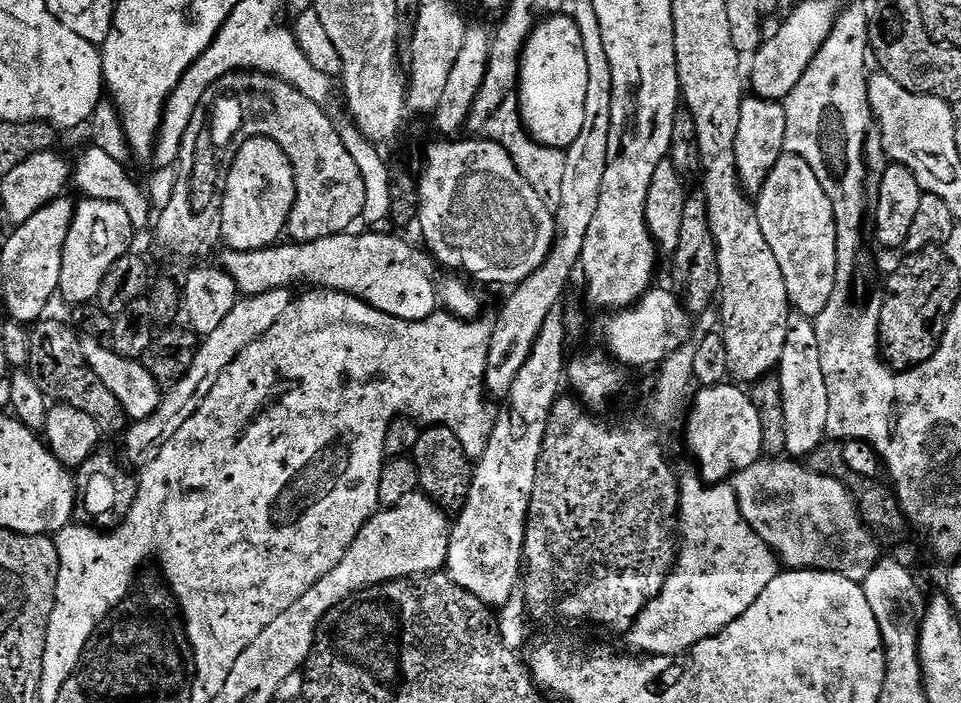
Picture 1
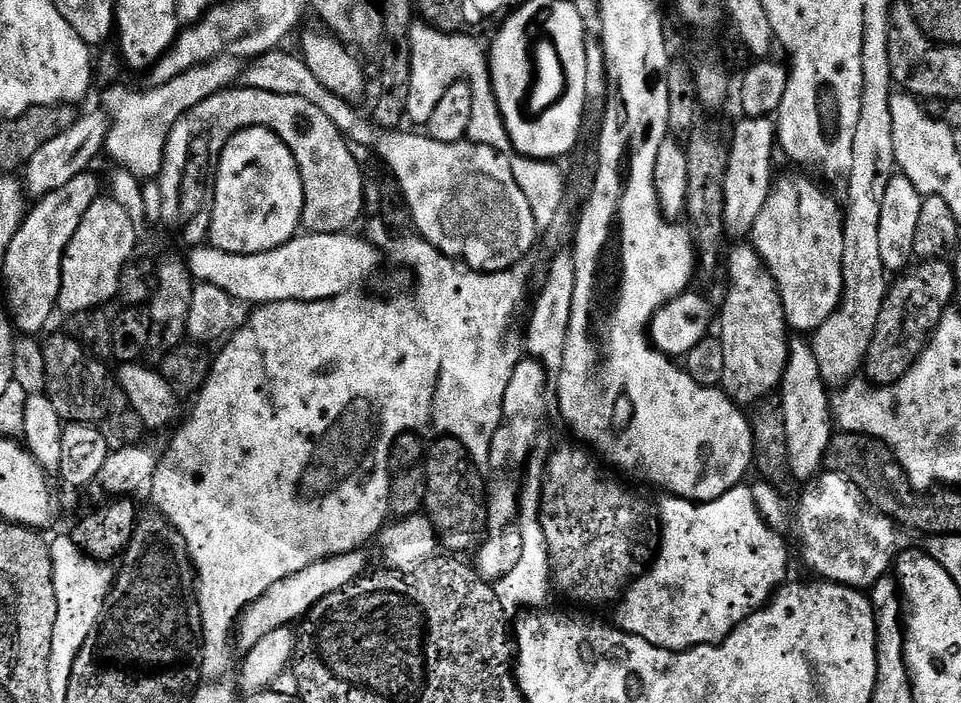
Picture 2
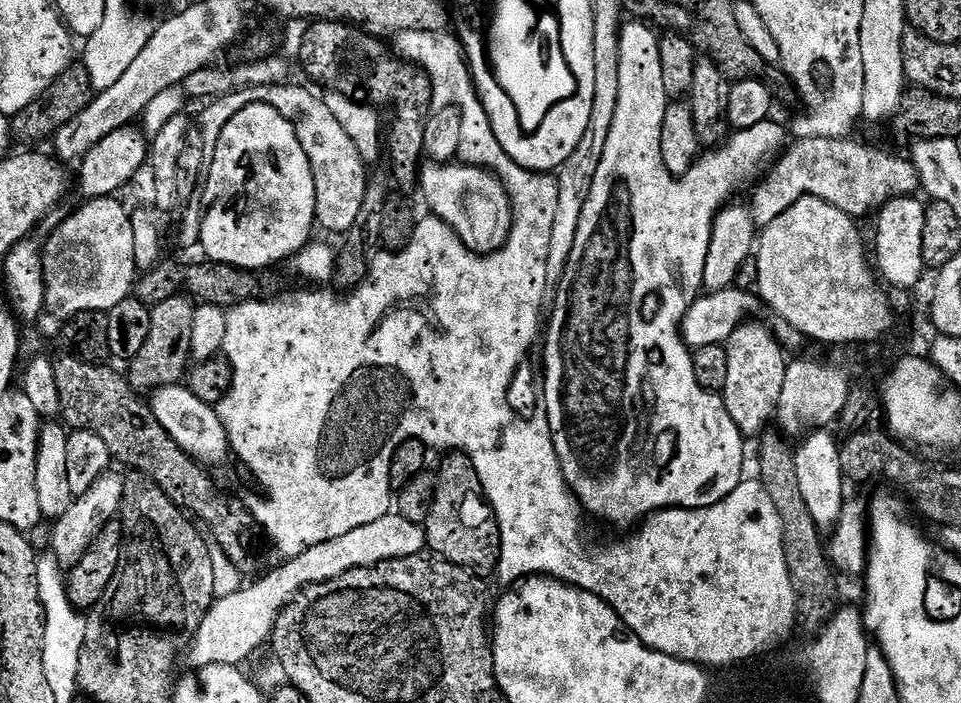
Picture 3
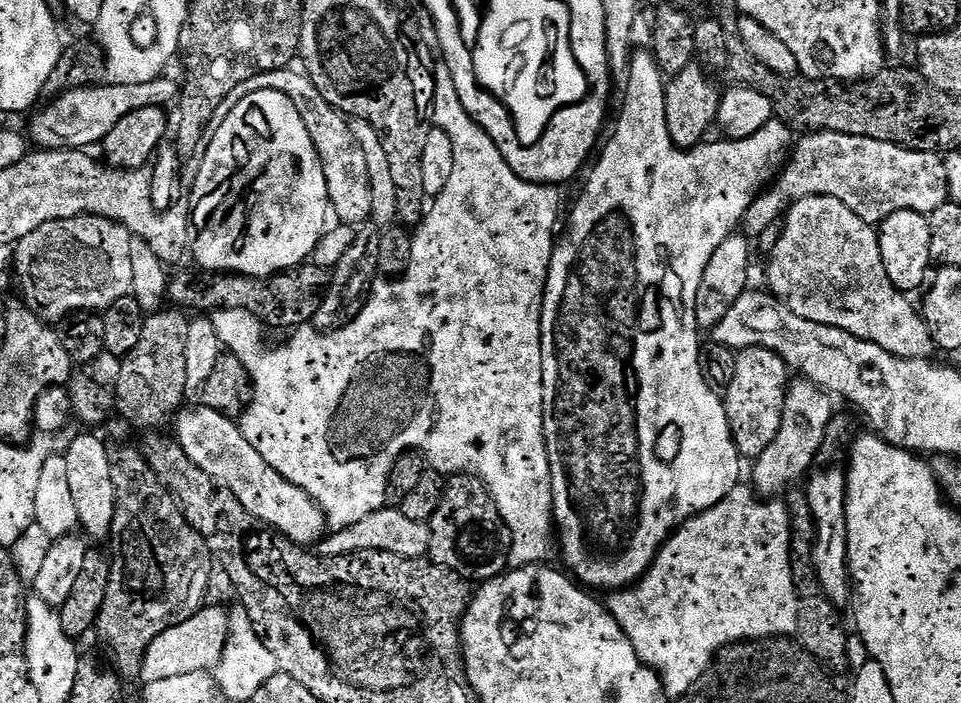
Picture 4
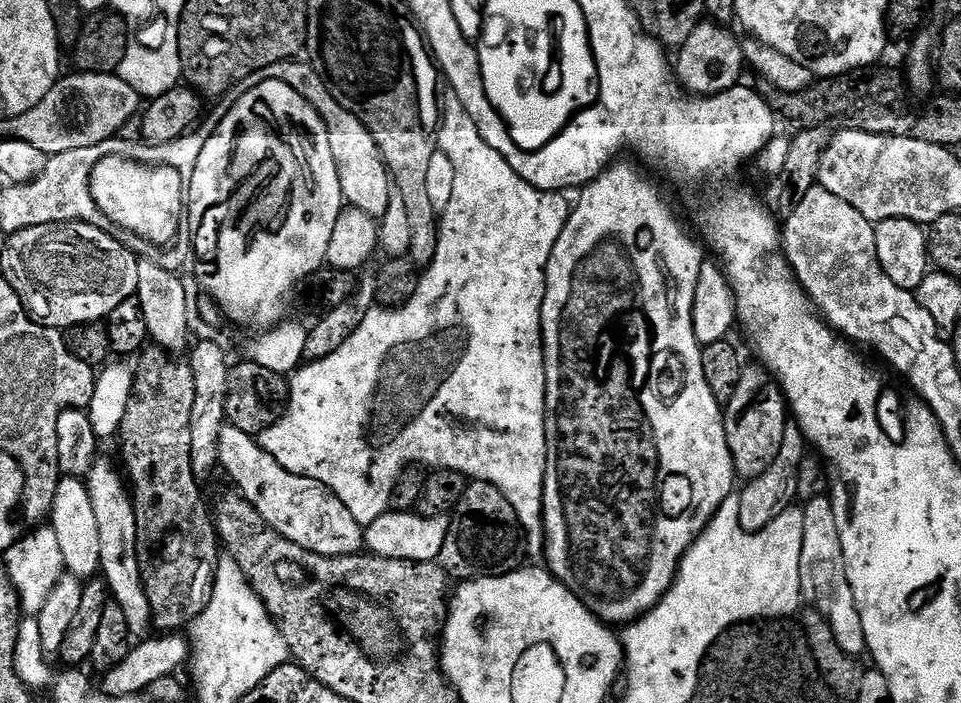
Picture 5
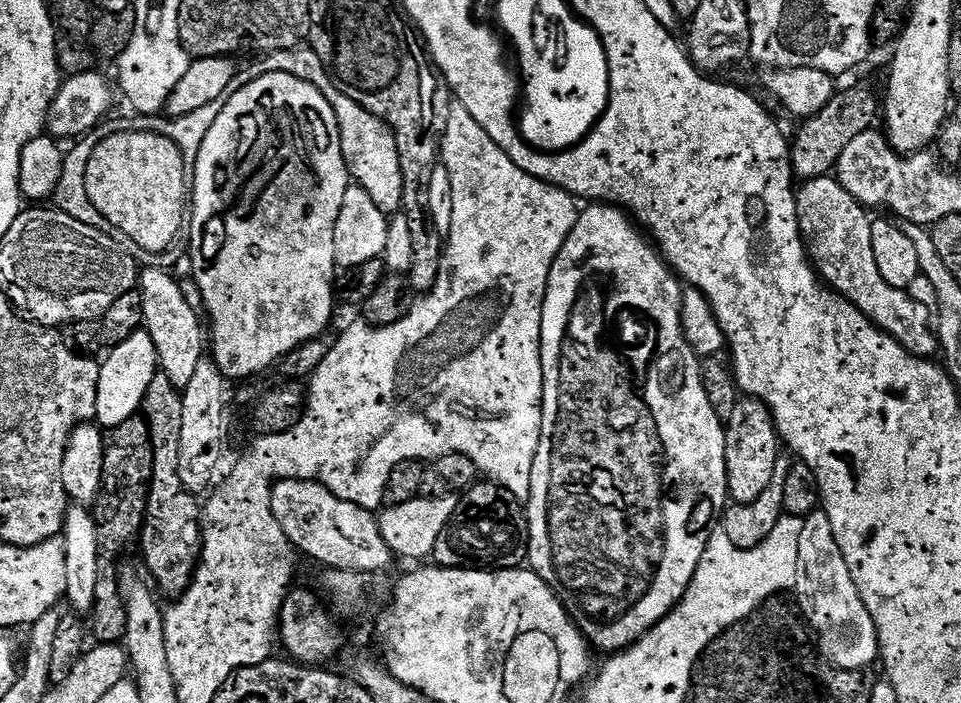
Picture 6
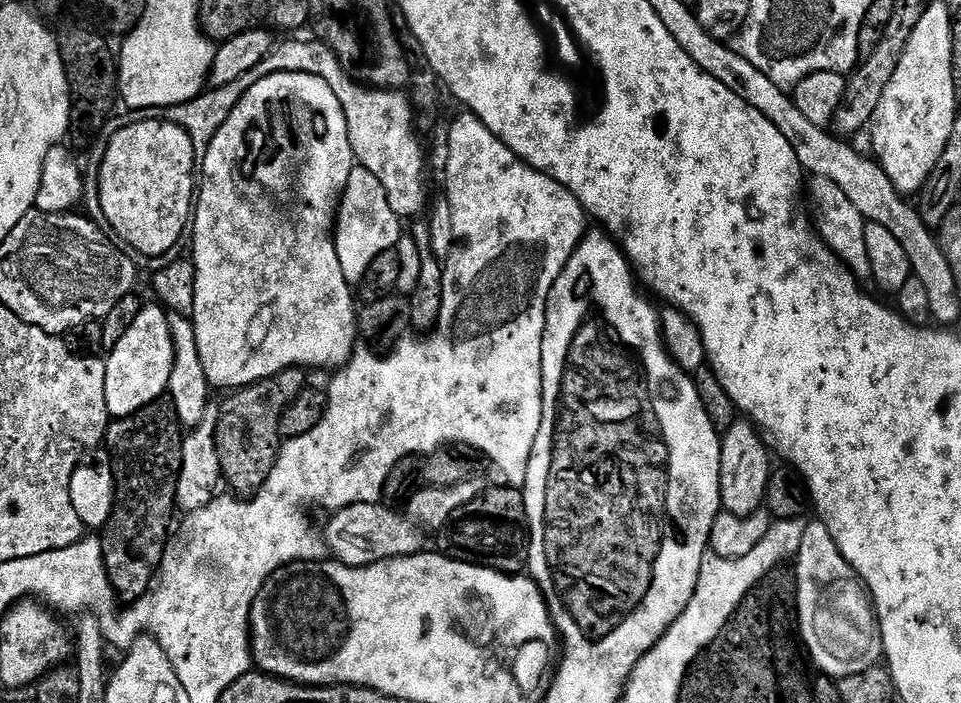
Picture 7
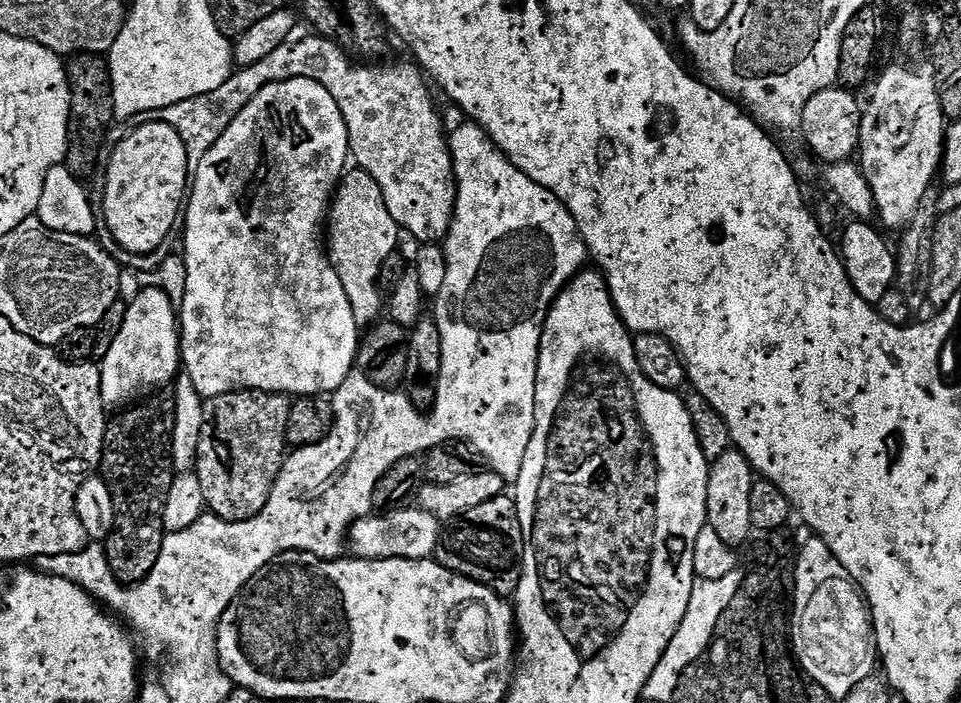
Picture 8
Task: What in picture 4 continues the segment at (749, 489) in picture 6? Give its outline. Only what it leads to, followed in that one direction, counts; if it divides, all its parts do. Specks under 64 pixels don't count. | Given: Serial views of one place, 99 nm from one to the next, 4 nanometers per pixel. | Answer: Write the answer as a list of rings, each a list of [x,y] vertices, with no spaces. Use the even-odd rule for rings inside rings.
[[[741,348],[736,352],[734,382],[730,382],[722,399],[732,440],[741,457],[757,458],[777,437],[789,383],[790,369],[778,354],[765,348]]]

